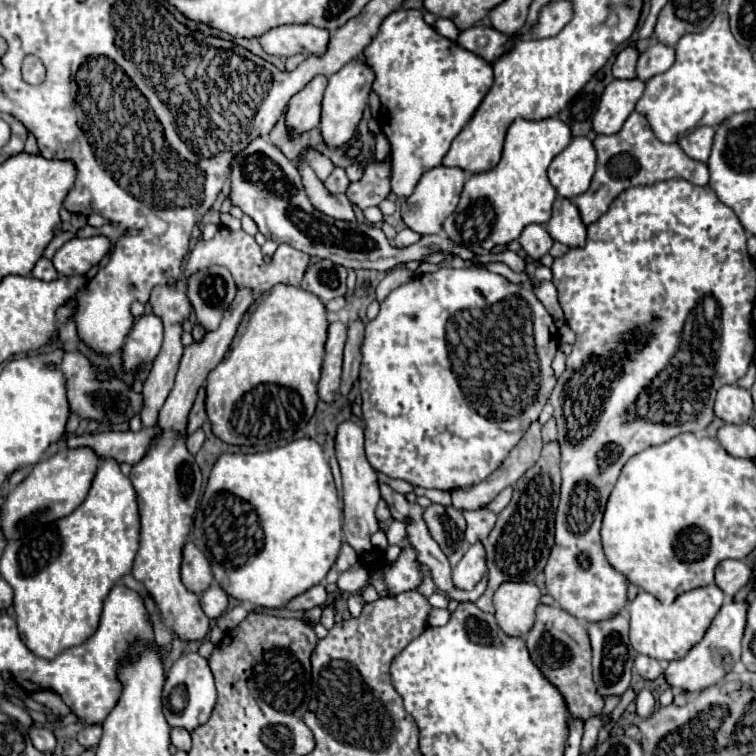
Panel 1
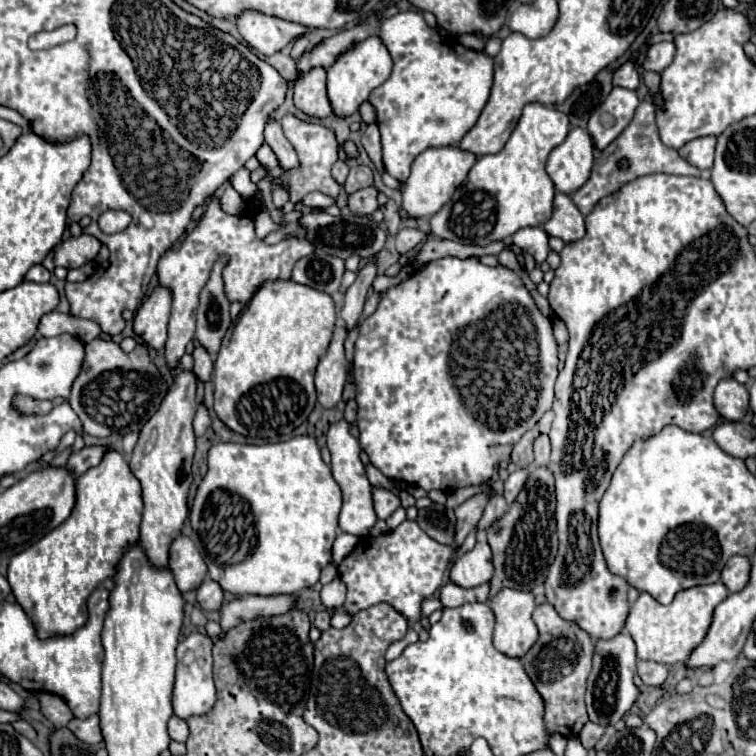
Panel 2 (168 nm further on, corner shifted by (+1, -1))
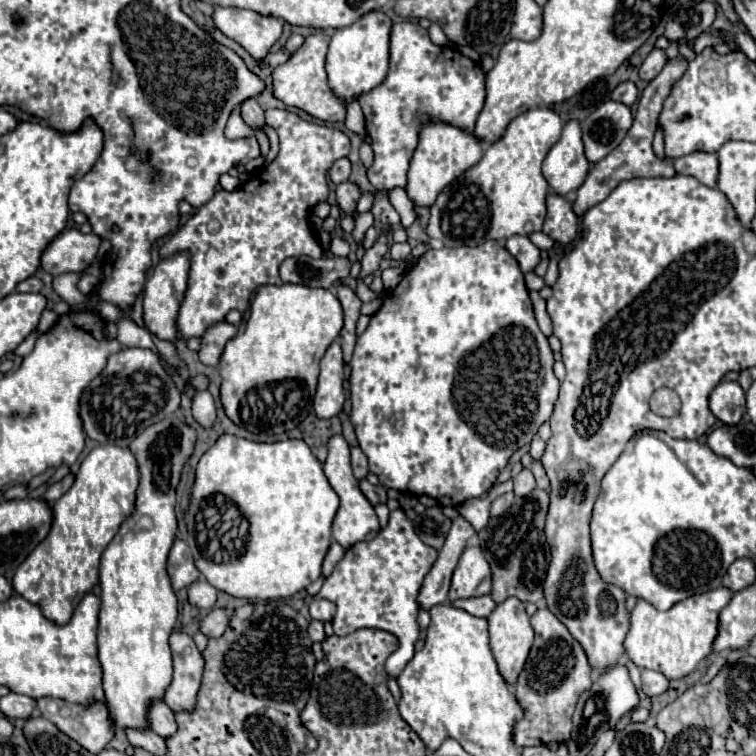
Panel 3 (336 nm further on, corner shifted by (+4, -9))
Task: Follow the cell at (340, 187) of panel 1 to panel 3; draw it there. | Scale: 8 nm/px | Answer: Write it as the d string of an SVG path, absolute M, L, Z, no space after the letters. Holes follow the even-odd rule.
M342 157L340 161L336 161L336 163L332 165L332 169L330 169L328 175L330 175L330 179L332 179L334 185L348 181L348 177L350 177L350 161L348 161L346 157Z

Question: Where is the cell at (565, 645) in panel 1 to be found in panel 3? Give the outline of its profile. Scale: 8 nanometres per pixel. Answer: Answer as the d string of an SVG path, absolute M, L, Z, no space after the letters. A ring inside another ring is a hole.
M540 607L530 617L530 623L534 627L536 639L514 685L516 697L524 709L524 719L516 723L514 729L514 741L518 747L566 743L572 731L574 707L584 689L592 685L592 669L582 645L568 633L568 629L552 615L550 609Z

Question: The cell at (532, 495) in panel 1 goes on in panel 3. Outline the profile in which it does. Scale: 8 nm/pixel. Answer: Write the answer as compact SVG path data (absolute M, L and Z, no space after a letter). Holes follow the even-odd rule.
M534 489L528 497L524 497L516 507L510 507L502 515L500 525L490 525L478 533L480 547L484 551L486 561L492 567L492 599L502 603L508 597L518 597L520 601L540 601L542 585L546 579L550 547L544 535L544 521L548 511L548 493L544 489Z

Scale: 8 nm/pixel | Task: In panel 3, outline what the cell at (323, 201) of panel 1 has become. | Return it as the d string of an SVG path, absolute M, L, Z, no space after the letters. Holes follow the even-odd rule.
M248 99L242 107L240 107L242 119L246 121L246 125L250 125L254 131L262 131L266 127L266 119L264 119L264 109L258 105L256 99Z

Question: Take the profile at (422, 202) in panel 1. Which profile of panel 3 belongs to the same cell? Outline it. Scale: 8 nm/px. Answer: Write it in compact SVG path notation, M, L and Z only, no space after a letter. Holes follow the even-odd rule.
M430 121L420 131L420 143L416 147L416 153L410 161L408 169L408 185L406 193L410 201L416 207L430 207L434 205L436 197L442 193L444 187L448 187L454 179L458 179L462 173L466 173L470 167L474 167L480 157L484 155L484 145L470 133L456 129L452 125Z

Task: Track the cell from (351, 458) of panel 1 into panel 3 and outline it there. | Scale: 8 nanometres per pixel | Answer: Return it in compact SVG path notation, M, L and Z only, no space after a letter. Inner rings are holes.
M332 435L328 439L328 459L324 463L324 473L326 473L332 489L340 497L340 509L338 509L338 513L334 517L334 525L332 525L334 539L342 547L348 549L360 541L370 541L372 537L376 537L376 533L380 531L378 517L374 513L374 507L370 505L370 501L362 495L362 491L358 487L358 479L354 477L352 467L350 467L350 445L346 443L346 439L342 435Z

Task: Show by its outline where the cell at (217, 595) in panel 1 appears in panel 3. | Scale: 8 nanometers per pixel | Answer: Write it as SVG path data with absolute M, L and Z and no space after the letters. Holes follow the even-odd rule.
M198 579L188 587L188 601L198 609L212 609L216 599L218 599L218 591L206 579Z

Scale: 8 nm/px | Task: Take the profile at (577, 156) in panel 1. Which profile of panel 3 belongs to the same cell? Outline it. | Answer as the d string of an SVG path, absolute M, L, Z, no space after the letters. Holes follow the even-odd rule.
M568 121L564 125L560 141L544 159L542 175L558 195L568 195L586 181L588 159L584 157L578 121Z

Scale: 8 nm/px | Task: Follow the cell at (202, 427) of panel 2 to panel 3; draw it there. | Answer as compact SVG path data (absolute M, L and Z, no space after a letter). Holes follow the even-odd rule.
M198 391L192 399L192 415L198 421L200 427L212 427L216 419L216 407L214 399L208 391Z

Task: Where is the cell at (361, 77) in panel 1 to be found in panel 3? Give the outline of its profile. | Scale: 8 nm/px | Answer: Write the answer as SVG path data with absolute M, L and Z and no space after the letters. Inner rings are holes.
M372 11L354 25L334 31L326 55L326 73L328 73L328 85L340 101L350 103L360 95L372 91L386 79L390 27L392 21L382 11Z

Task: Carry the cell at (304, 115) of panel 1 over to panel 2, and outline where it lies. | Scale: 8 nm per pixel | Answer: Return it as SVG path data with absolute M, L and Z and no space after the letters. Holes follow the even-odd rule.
M313 67L307 73L297 73L293 89L295 89L295 95L293 95L295 105L307 115L329 117L333 113L327 97L323 67Z

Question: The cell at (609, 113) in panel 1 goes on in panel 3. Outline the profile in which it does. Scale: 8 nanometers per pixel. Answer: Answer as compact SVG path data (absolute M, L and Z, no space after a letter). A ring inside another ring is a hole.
M602 103L582 121L582 141L586 159L590 163L598 163L600 159L604 159L626 137L628 129L632 127L632 121L634 117L630 113L630 107L626 107L624 103Z

